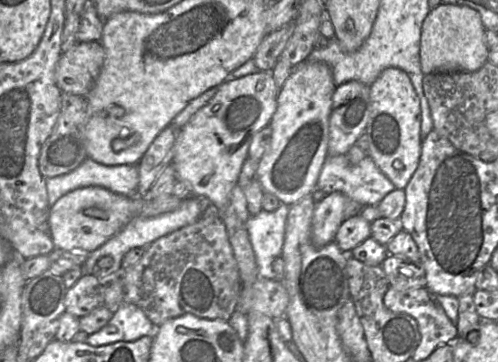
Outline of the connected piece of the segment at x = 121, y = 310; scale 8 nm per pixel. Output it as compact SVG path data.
M123 302L113 311L111 319L104 327L89 334L86 343L101 346L119 341L135 341L153 334L157 327L139 307Z

